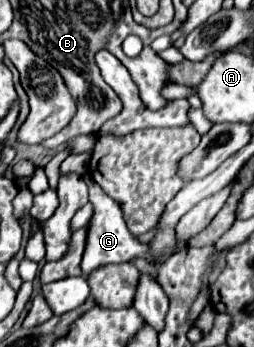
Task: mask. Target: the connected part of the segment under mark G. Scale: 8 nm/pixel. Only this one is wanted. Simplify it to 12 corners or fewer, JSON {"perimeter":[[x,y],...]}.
{"perimeter":[[89,174],[93,218],[87,226],[83,276],[147,258],[125,226],[121,206]]}

